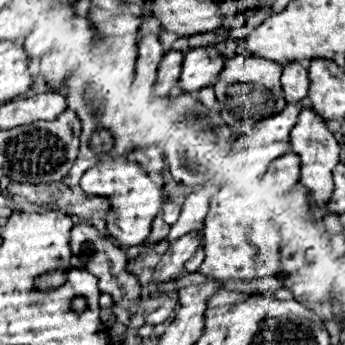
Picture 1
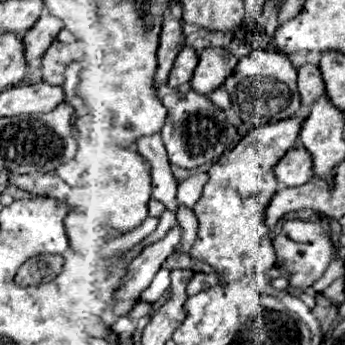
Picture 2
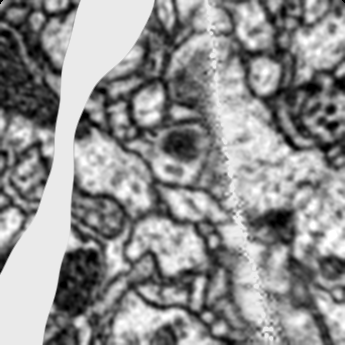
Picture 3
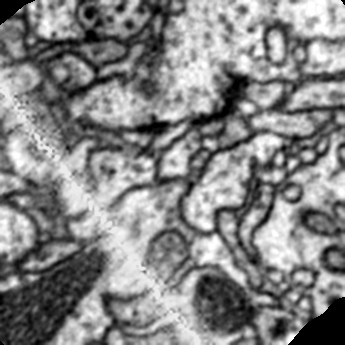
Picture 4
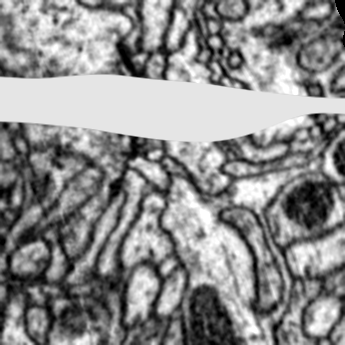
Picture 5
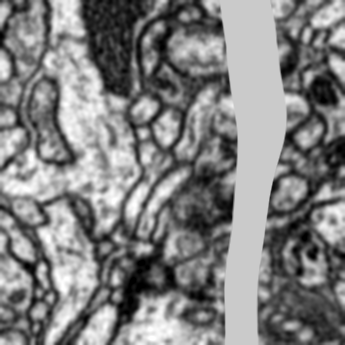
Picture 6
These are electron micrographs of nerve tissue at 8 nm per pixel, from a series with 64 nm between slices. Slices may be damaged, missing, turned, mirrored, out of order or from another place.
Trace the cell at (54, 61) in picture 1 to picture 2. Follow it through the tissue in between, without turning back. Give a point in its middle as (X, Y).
(53, 62)

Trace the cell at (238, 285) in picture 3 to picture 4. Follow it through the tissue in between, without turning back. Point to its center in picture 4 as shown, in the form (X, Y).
(299, 124)

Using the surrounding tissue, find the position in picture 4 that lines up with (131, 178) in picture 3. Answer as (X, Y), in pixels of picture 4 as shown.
(135, 214)

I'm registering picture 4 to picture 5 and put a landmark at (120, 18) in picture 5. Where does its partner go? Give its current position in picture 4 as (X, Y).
(273, 73)

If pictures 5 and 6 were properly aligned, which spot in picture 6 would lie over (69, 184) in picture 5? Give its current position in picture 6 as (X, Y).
(200, 250)

